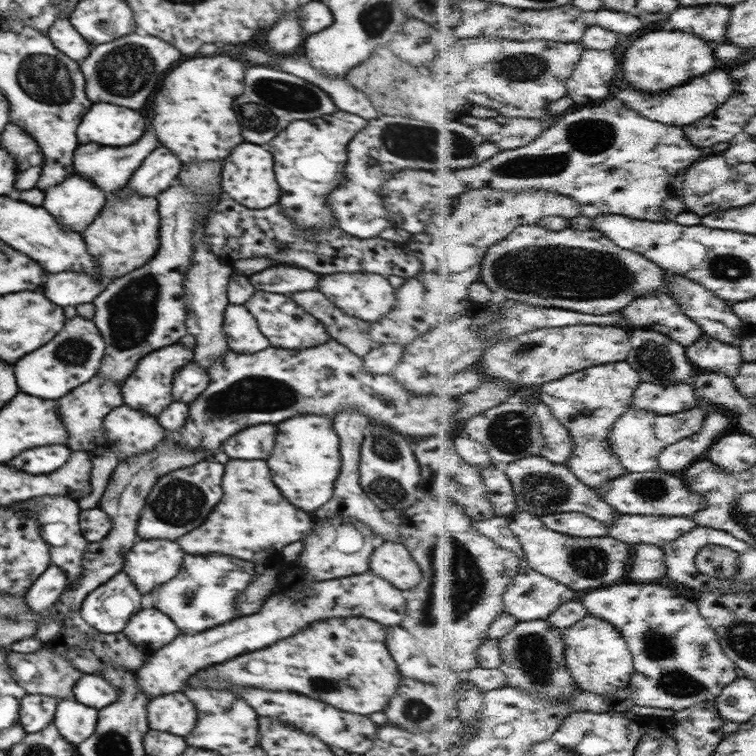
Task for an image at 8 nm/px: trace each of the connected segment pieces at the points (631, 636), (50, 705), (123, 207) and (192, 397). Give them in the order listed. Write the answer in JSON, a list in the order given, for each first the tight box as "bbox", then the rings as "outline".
[{"bbox":[581,582,738,710],"outline":[[[658,582],[618,583],[618,586],[602,586],[581,594],[590,615],[613,623],[625,635],[634,653],[635,666],[632,690],[636,704],[654,708],[686,710],[700,702],[718,700],[728,686],[738,681],[737,662],[726,654],[712,623],[702,615],[696,600],[688,599],[676,590]]]},{"bbox":[19,694,59,733],"outline":[[[30,694],[20,701],[19,724],[25,733],[44,730],[55,717],[59,700],[43,694]]]},{"bbox":[81,184,160,278],"outline":[[[128,184],[120,188],[116,194],[110,195],[102,214],[99,215],[90,228],[81,232],[90,254],[98,262],[102,276],[120,278],[150,261],[159,249],[160,215],[159,202],[155,197],[132,196]]]},{"bbox":[173,362,208,405],"outline":[[[194,362],[181,366],[173,378],[173,401],[190,405],[207,389],[208,378],[207,370]]]}]

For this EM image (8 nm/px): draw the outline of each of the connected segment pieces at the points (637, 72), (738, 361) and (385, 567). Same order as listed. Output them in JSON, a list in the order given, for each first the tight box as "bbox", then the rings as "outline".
[{"bbox":[626,30,716,92],"outline":[[[658,30],[646,34],[638,40],[626,54],[626,78],[628,84],[636,86],[644,92],[666,92],[667,90],[682,86],[693,78],[708,74],[716,69],[716,44],[708,42],[700,34],[692,34],[688,30]]]},{"bbox":[687,333,746,380],"outline":[[[705,333],[694,346],[687,347],[687,354],[703,371],[723,372],[734,380],[741,372],[740,366],[746,362],[740,346]]]},{"bbox":[370,541,422,590],"outline":[[[398,541],[377,543],[374,554],[370,558],[370,572],[394,584],[400,590],[416,588],[422,574],[420,567]]]}]

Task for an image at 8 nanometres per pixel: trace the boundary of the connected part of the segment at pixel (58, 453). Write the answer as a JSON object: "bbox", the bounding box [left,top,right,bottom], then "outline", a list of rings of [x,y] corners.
{"bbox":[8,444,71,474],"outline":[[[60,444],[60,446],[32,448],[32,450],[22,452],[18,458],[14,458],[8,464],[22,472],[28,472],[28,474],[50,474],[68,462],[71,450],[68,450],[66,446]]]}

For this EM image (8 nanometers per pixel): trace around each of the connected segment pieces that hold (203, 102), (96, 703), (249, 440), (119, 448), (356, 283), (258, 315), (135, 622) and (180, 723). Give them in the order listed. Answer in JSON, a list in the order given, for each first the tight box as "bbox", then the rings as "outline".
[{"bbox":[152,56,246,164],"outline":[[[204,56],[182,62],[164,78],[154,98],[152,124],[158,140],[183,164],[192,160],[224,160],[234,146],[245,142],[234,112],[234,98],[244,92],[246,68],[246,62],[230,56]]]},{"bbox":[70,674,118,710],"outline":[[[84,674],[76,681],[70,696],[82,704],[100,710],[114,702],[114,698],[118,698],[118,690],[102,676]]]},{"bbox":[221,424,276,461],"outline":[[[274,424],[250,426],[225,440],[221,450],[228,454],[230,459],[244,461],[262,458],[266,460],[272,454],[275,440],[276,426]]]},{"bbox":[102,405,165,458],"outline":[[[123,405],[114,408],[104,418],[104,434],[108,442],[102,444],[125,458],[153,450],[163,440],[165,433],[156,416]]]},{"bbox":[318,272,397,322],"outline":[[[352,272],[326,274],[318,280],[318,290],[346,314],[368,322],[384,317],[397,304],[396,289],[380,274],[352,274]]]},{"bbox":[244,290,326,350],"outline":[[[258,290],[244,306],[258,320],[260,332],[270,340],[272,346],[296,350],[296,348],[310,348],[310,346],[314,348],[314,346],[326,342],[326,330],[324,330],[324,326],[314,316],[306,314],[300,306],[296,306],[284,294],[270,294],[270,292]]]},{"bbox":[124,604,182,650],"outline":[[[146,604],[134,614],[124,628],[124,634],[140,646],[150,646],[154,650],[172,642],[178,634],[182,634],[176,624],[166,614]]]},{"bbox":[148,692,198,736],"outline":[[[180,692],[154,698],[148,704],[150,729],[186,736],[192,732],[198,718],[194,704]]]}]

